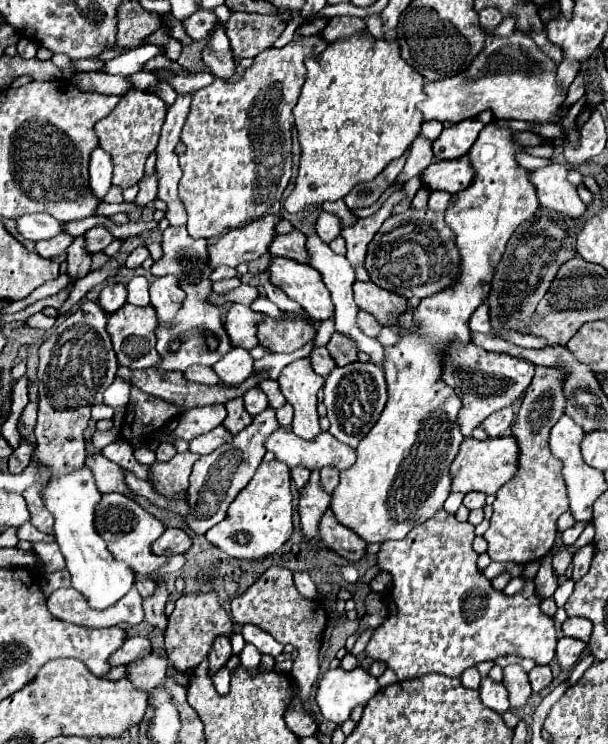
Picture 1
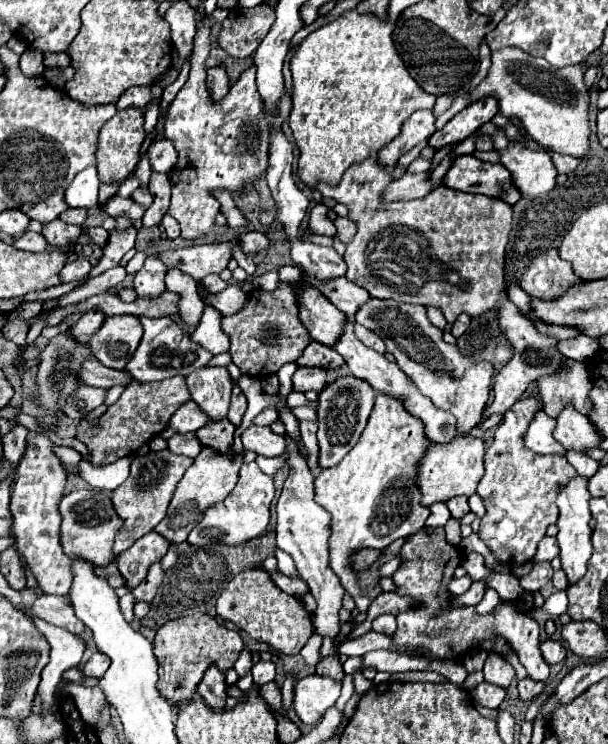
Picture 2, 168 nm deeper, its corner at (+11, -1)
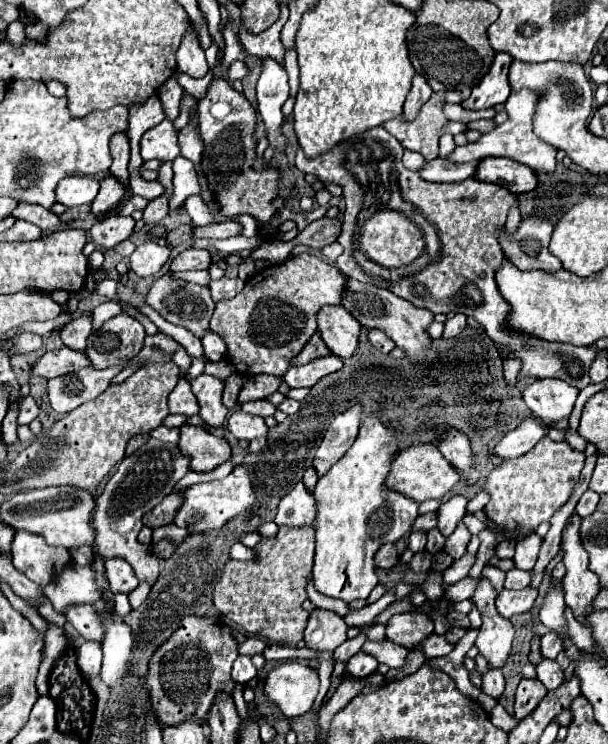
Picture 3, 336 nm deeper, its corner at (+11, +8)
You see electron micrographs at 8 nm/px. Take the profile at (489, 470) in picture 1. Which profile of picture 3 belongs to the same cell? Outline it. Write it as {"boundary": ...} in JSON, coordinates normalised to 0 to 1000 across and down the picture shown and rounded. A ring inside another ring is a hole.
{"boundary":[[[681,598],[681,601],[671,601],[648,614],[641,636],[638,636],[632,649],[638,649],[638,657],[645,657],[651,663],[664,663],[668,668],[678,668],[678,673],[694,676],[701,671],[730,668],[753,647],[757,647],[757,638],[730,617],[730,612],[720,606],[717,598]]]}

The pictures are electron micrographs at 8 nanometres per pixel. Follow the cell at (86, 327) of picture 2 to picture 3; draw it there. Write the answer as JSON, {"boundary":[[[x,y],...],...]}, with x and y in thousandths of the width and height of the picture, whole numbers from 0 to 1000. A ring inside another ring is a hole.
{"boundary":[[[128,426],[128,429],[118,429],[99,445],[99,453],[102,453],[109,466],[115,466],[122,472],[138,472],[141,469],[141,456],[145,456],[148,448],[151,448],[148,426]]]}

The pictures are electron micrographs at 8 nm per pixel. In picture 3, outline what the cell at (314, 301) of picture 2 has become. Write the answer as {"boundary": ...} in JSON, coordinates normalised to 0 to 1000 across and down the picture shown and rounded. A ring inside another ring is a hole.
{"boundary":[[[536,410],[523,421],[523,448],[546,477],[559,483],[576,483],[582,477],[592,445],[595,437],[563,410]]]}

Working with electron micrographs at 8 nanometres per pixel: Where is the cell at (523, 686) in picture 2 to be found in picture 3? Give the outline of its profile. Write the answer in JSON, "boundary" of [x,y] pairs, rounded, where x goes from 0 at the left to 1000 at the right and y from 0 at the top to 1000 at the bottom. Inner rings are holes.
{"boundary":[[[859,913],[852,926],[849,926],[849,942],[845,942],[845,964],[852,969],[859,969],[862,964],[868,964],[882,948],[895,940],[901,929],[895,926],[895,921],[888,921],[885,913]]]}

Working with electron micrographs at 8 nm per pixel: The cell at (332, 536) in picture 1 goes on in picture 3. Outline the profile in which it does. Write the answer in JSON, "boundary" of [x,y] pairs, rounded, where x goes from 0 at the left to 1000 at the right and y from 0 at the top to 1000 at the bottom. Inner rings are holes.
{"boundary":[[[635,730],[625,735],[625,741],[618,743],[618,759],[628,765],[645,765],[655,759],[655,741],[651,733]]]}

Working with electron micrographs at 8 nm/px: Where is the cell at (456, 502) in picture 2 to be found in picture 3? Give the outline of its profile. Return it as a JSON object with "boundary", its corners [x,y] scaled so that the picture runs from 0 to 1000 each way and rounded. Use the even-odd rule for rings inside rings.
{"boundary":[[[750,665],[720,684],[720,711],[730,722],[740,722],[740,716],[750,711],[750,703],[766,692],[766,671]]]}

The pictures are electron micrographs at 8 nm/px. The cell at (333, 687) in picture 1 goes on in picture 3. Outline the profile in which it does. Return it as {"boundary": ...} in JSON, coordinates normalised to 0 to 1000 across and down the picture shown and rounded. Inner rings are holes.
{"boundary":[[[487,888],[451,897],[434,913],[434,934],[474,964],[493,964],[510,956],[523,934],[523,905]]]}

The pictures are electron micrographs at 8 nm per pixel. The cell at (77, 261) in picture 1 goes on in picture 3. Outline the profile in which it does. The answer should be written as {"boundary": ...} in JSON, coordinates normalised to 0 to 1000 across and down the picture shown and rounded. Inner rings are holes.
{"boundary":[[[30,273],[30,278],[16,286],[16,292],[26,292],[26,294],[39,294],[39,297],[49,297],[56,302],[63,302],[66,308],[82,308],[89,310],[95,302],[99,302],[99,294],[95,289],[89,289],[86,284],[66,278],[66,276],[46,276],[46,273]]]}

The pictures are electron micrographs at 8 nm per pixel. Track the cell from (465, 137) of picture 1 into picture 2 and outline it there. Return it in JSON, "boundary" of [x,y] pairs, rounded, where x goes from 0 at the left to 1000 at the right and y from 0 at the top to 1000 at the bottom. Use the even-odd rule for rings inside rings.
{"boundary":[[[793,132],[780,140],[773,140],[770,145],[763,145],[760,151],[753,151],[727,175],[717,175],[707,183],[704,194],[714,202],[724,202],[724,199],[743,196],[743,194],[757,194],[760,188],[776,183],[793,167],[806,164],[816,151],[819,151],[816,134],[813,132]]]}

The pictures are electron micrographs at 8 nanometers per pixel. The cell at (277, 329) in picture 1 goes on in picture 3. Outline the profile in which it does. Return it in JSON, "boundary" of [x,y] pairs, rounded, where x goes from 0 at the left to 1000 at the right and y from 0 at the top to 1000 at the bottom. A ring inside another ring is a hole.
{"boundary":[[[493,340],[470,353],[441,356],[441,359],[421,364],[405,378],[401,388],[388,399],[359,405],[352,423],[345,429],[345,442],[368,456],[368,461],[375,466],[375,485],[382,488],[385,499],[391,499],[395,504],[438,501],[438,504],[464,507],[477,496],[480,483],[497,472],[497,466],[520,448],[523,418],[533,410],[556,410],[563,391],[566,391],[566,372],[559,370],[559,364],[549,356],[530,351],[526,345],[516,345],[510,340]]]}

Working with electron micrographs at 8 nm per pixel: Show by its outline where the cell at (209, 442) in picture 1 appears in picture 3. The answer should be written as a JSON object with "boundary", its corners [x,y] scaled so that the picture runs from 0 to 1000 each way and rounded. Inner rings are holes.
{"boundary":[[[263,571],[263,574],[257,574],[257,577],[250,577],[250,579],[247,579],[247,587],[289,598],[289,595],[293,595],[293,590],[296,590],[296,579],[293,579],[293,577],[276,577],[276,574]]]}

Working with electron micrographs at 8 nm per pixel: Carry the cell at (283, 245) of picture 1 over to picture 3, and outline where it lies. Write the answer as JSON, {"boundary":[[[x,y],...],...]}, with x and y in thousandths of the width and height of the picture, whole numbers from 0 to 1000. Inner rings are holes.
{"boundary":[[[368,297],[368,300],[349,300],[349,302],[336,302],[336,305],[319,305],[316,319],[355,319],[355,321],[375,321],[395,313],[395,300],[388,297]]]}

